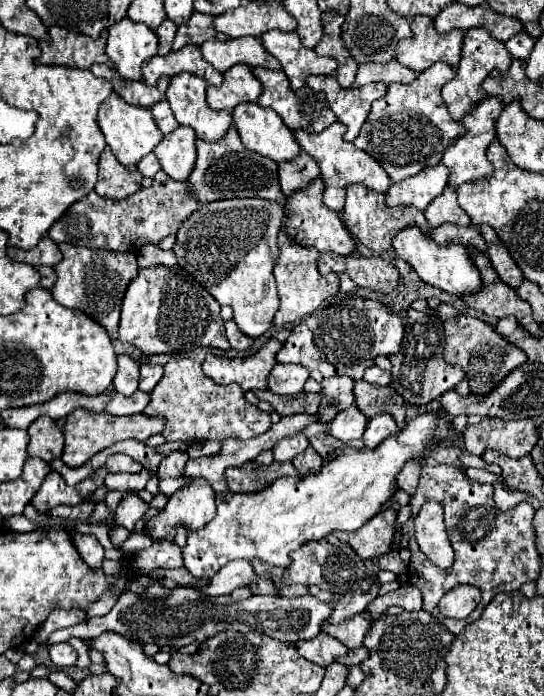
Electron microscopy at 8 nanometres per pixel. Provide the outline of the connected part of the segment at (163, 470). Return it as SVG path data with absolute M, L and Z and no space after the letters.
M173 452L167 458L163 458L159 470L157 470L157 478L181 478L185 472L185 462L187 462L187 454L183 452Z

